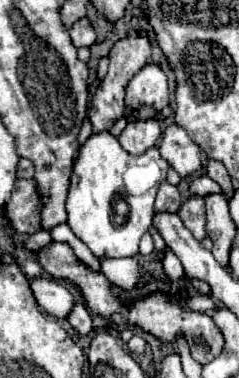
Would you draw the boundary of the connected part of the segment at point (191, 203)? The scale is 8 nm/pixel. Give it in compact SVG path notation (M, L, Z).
M190 198L188 202L182 204L182 208L178 210L178 216L182 216L182 222L186 224L186 228L192 232L192 236L196 240L204 240L206 238L206 214L204 214L204 198Z

